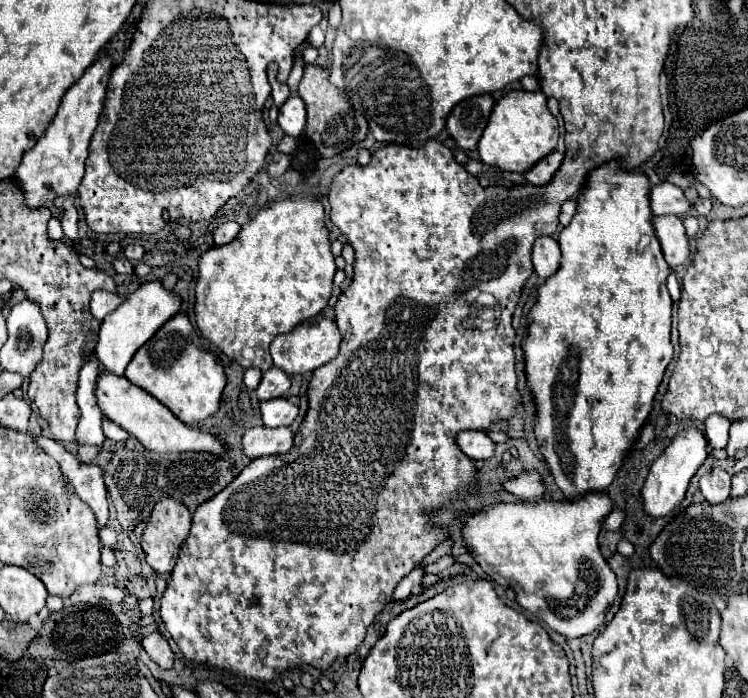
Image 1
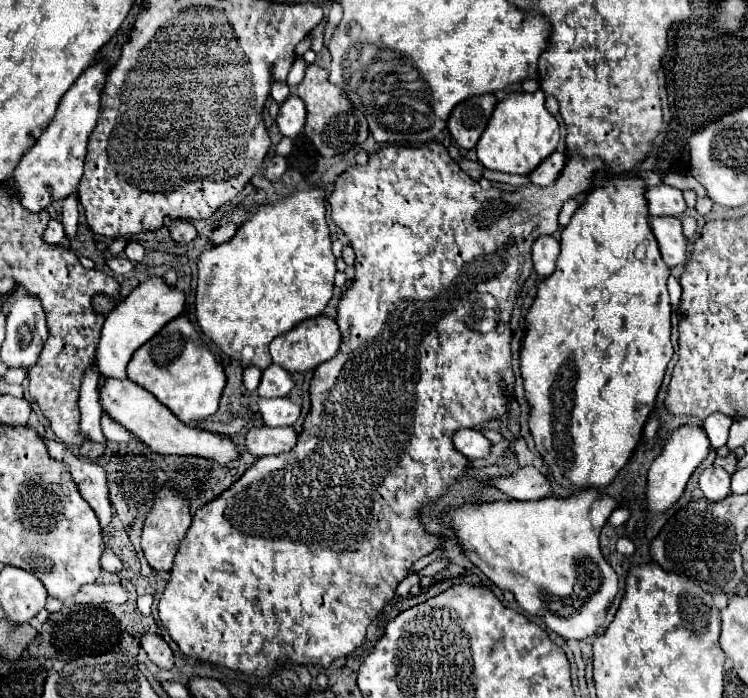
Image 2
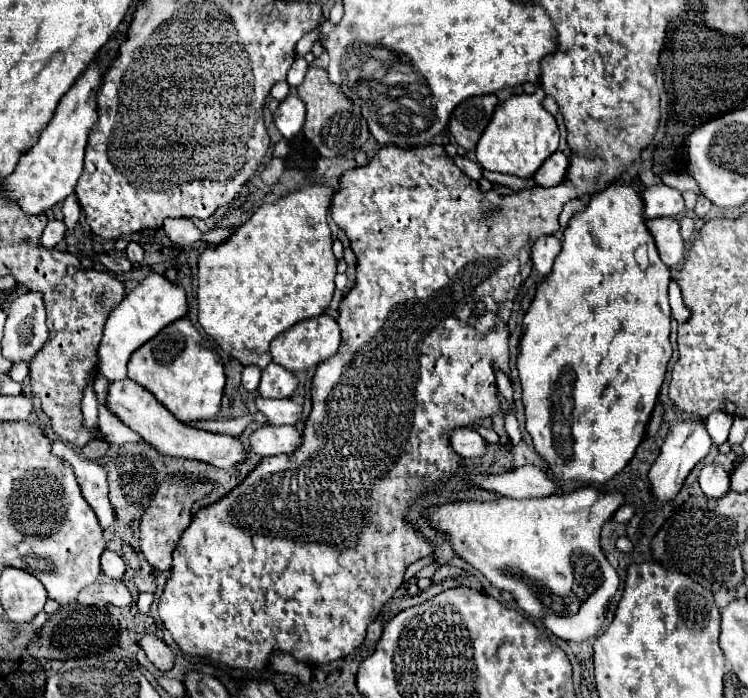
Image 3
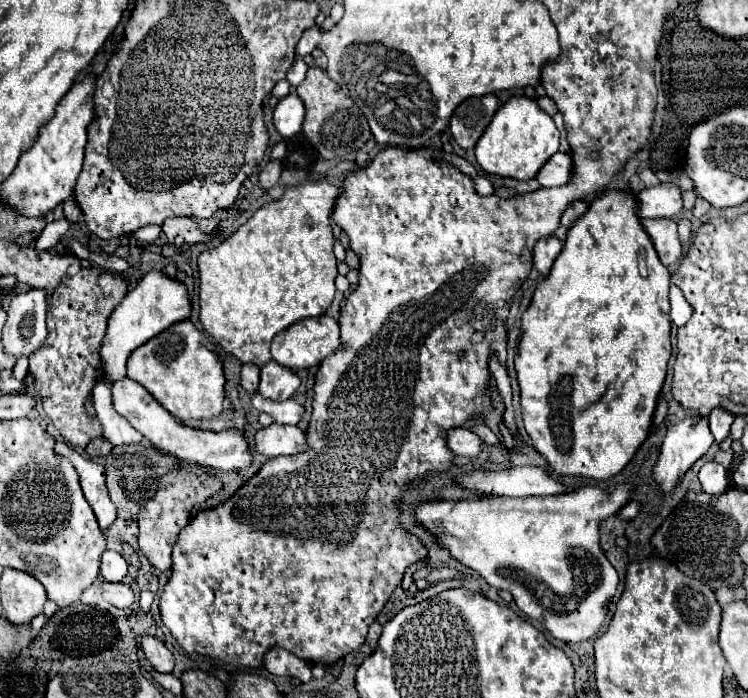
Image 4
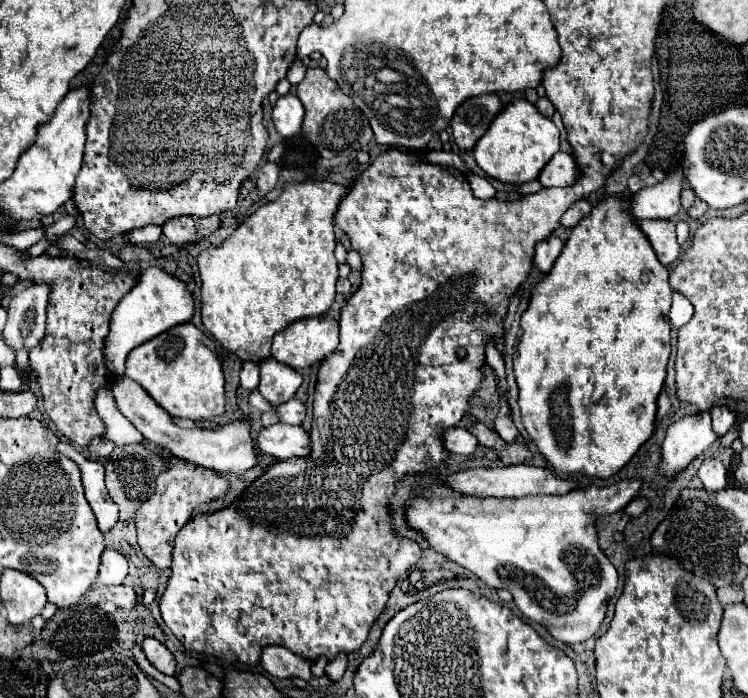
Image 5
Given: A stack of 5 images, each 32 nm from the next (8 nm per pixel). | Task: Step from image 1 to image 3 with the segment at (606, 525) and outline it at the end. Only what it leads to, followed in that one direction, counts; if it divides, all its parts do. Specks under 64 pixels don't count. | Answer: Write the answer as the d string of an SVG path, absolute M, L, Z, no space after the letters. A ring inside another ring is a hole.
M624 504L624 506L620 506L620 508L614 512L612 520L614 520L616 524L626 524L626 522L632 518L632 514L634 514L634 508L628 506L628 504Z

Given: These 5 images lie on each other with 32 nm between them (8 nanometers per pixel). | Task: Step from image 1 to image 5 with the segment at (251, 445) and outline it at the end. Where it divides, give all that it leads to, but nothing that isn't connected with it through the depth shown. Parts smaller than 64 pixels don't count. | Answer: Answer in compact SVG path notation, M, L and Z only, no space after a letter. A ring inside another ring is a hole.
M278 422L274 426L260 430L258 450L272 458L308 456L308 452L310 452L308 432L302 430L300 426L286 426L286 424Z

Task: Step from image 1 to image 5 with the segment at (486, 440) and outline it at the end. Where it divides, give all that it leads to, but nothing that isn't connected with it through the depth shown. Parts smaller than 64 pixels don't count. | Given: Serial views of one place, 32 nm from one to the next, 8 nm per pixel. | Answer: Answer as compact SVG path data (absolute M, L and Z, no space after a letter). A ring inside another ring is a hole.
M450 428L444 434L444 446L452 452L452 454L464 454L464 456L472 456L476 454L478 448L478 438L466 430L466 428Z

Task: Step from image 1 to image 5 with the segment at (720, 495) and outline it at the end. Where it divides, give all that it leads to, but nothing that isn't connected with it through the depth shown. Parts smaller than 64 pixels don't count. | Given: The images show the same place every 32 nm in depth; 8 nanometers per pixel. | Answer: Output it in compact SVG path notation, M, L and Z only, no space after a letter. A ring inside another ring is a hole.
M714 458L704 460L704 464L698 470L698 476L700 476L700 480L708 492L720 492L728 486L726 470L724 470L722 462L718 462Z

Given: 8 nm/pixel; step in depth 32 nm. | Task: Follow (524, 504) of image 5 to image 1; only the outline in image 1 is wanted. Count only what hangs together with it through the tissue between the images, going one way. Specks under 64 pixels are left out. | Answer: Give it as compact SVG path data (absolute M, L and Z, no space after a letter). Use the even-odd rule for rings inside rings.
M592 492L592 494L586 494L584 498L576 498L576 500L558 500L558 502L538 502L538 504L522 504L522 502L516 502L516 504L496 504L496 506L490 506L490 508L484 508L482 512L478 514L470 514L466 516L466 526L464 526L464 540L470 548L470 552L474 554L474 558L478 560L478 564L482 566L482 570L492 578L496 580L498 584L504 584L504 586L512 586L518 594L518 604L528 610L530 614L542 618L552 630L556 630L558 634L566 636L566 638L580 638L580 636L586 636L590 632L594 632L606 618L606 610L608 606L614 602L614 596L618 592L618 584L616 584L616 576L612 572L612 568L608 566L608 562L602 558L600 554L600 548L598 548L598 532L600 532L600 520L610 514L612 510L612 500L608 498L608 494L604 492Z

